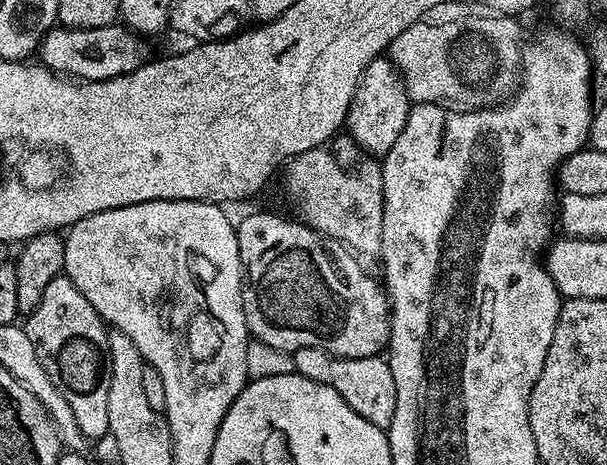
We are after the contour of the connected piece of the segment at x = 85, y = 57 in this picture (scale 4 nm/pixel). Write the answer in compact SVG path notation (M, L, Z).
M123 23L97 28L49 28L38 49L39 63L51 72L63 74L77 81L109 80L138 70L149 59L145 41Z

